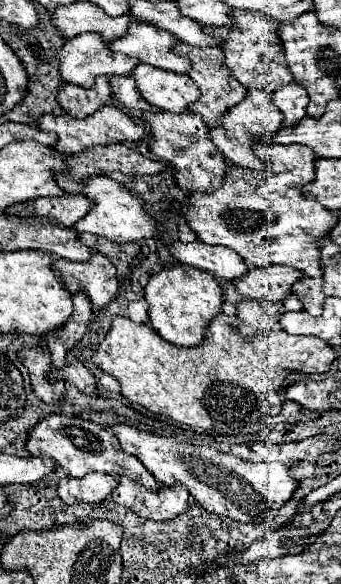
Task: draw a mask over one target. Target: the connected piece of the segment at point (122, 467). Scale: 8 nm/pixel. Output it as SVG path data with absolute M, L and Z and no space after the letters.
M51 414L51 416L43 418L35 428L29 430L25 450L31 456L53 458L73 478L81 478L87 472L105 472L105 474L113 474L113 476L129 476L131 480L143 484L145 488L151 488L151 490L159 488L159 482L151 476L151 472L147 472L147 468L135 456L123 452L111 432L107 432L103 426L99 426L91 420L81 420L79 416Z

